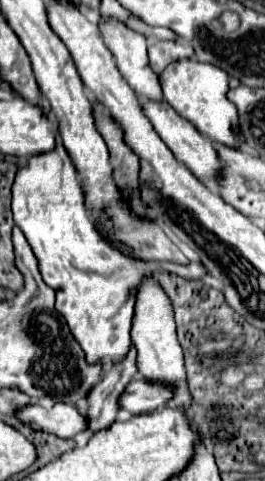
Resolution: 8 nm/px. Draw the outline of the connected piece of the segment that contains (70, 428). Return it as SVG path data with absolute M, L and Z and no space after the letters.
M59 402L51 410L45 410L43 406L37 406L37 404L25 406L17 416L33 430L43 430L59 438L73 438L75 434L87 430L85 416L79 414L77 408L71 404Z

